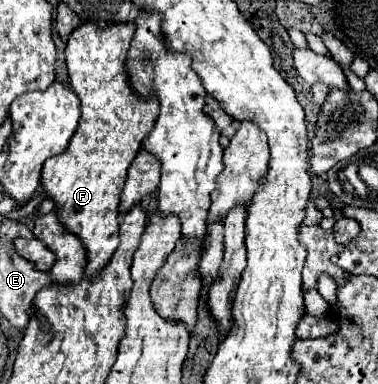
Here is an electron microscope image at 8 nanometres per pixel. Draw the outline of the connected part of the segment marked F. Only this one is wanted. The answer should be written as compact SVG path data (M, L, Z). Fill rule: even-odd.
M85 22L69 34L65 48L69 84L79 96L81 118L67 150L43 164L41 184L47 196L53 198L63 226L83 240L87 248L89 262L85 276L99 274L119 246L119 196L125 186L127 168L159 114L155 100L139 100L131 92L131 84L127 84L127 74L123 72L133 34L133 22L111 24L107 28Z

